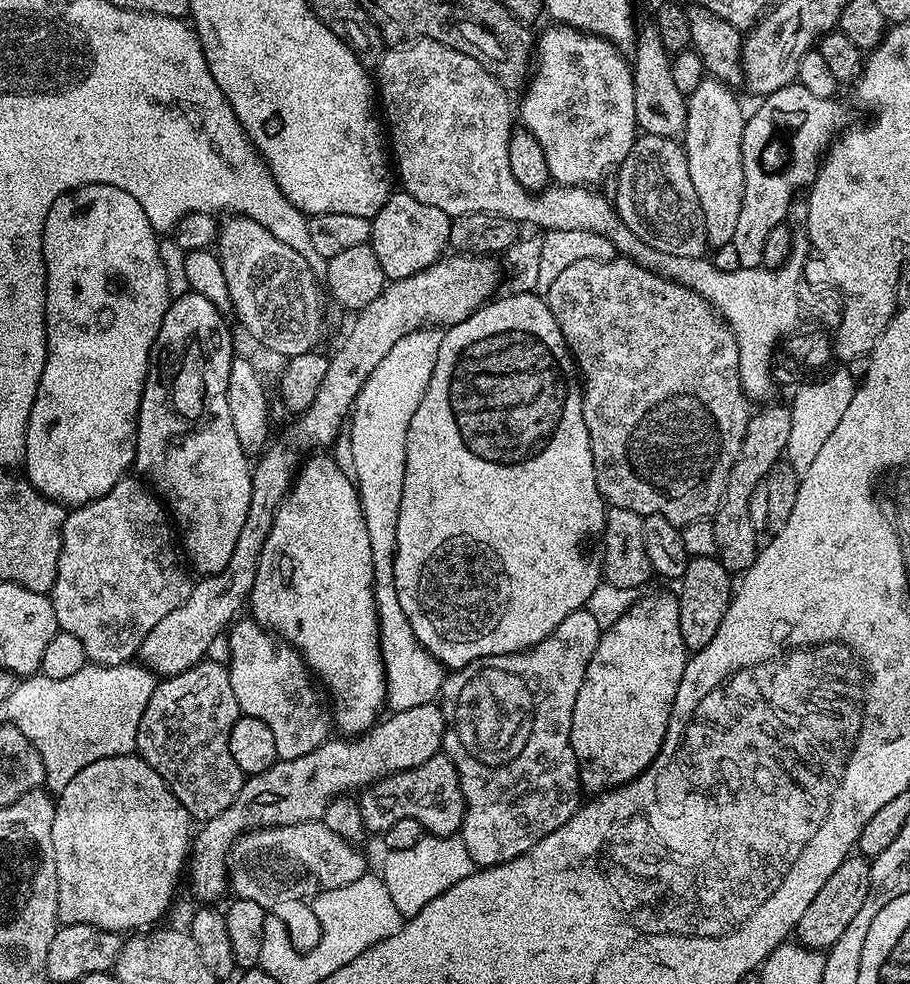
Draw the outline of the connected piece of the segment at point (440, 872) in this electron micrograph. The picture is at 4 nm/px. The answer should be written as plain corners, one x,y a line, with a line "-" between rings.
425,834
418,842
414,842
414,846
406,850
385,851
383,855
384,865
378,869
378,875
383,880
386,890
390,890
390,898
404,918
418,914
418,910
422,910
426,902
434,902
438,894
462,882
462,878
466,878
474,870
470,850
466,850
466,842
461,840
459,835

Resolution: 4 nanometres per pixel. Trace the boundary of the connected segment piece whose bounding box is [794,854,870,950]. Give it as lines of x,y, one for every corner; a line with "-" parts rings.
859,854
849,855
848,859
826,878
822,890
818,890
818,895
810,901
810,906
798,918
795,939
806,945
807,948
817,950
827,950
838,942
838,937
846,931
846,926
850,926
850,921
854,919
854,914
862,907
862,902
866,902
868,893
868,881
870,879
870,864
865,857

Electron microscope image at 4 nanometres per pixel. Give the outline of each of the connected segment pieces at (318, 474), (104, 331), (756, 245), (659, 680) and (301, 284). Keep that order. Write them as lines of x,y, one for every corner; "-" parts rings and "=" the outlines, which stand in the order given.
331,454
309,455
301,463
292,487
276,509
270,534
262,546
258,574
250,597
250,616
279,639
291,644
326,692
328,687
329,694
333,696
330,700
331,719
348,738
368,731
377,723
376,712
385,711
388,699
373,586
370,534
366,534
356,485
338,470
=
87,184
71,192
63,192
57,198
54,206
50,206
44,223
44,269
46,270
44,329
48,339
48,353
38,394
30,410
30,422
26,426
26,450
22,461
22,472
26,479
48,499
59,500
65,506
79,506
102,498
102,494
109,492
133,467
136,459
136,419
140,413
144,380
148,377
148,361
152,358
152,347
162,326
162,318
168,309
170,297
166,270
163,269
159,257
158,234
150,226
150,218
146,218
146,210
142,210
142,206
138,206
138,202
135,198
130,198
126,190
118,190
118,186
=
798,82
782,86
782,90
774,90
769,96
759,101
753,112
745,119
742,134
742,178
744,193
742,194
742,210
738,214
738,223
734,229
731,244
738,253
738,262
742,268
759,268
764,263
762,249
764,242
771,238
772,232
781,227
780,224
788,216
788,207
792,204
795,192
803,193
816,179
816,171
824,153
832,147
832,141
849,127
848,112
839,104
839,99
818,98
806,90
=
668,592
641,595
621,614
618,622
614,622
614,626
601,631
590,666
586,666
586,678
582,678
582,690
578,690
578,702
574,702
570,726
570,742
580,771
580,787
585,793
599,794
624,787
642,775
659,754
666,738
674,698
690,659
688,648
682,642
679,613
680,601
673,593
672,596
=
239,214
227,218
225,224
223,221
219,225
214,248
226,278
231,311
236,311
241,326
262,347
277,352
281,358
313,351
324,332
326,296
318,276
298,250
278,242
266,226

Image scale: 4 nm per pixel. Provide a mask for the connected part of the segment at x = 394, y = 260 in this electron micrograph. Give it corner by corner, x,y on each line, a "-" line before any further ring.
403,190
393,191
382,210
378,210
378,214
371,217
371,221
370,243
374,250
374,258
378,258
378,266
382,266
389,281
410,278
410,274
426,270
441,259
449,247
453,217
438,210
438,206
426,206
426,202
418,202
418,198

